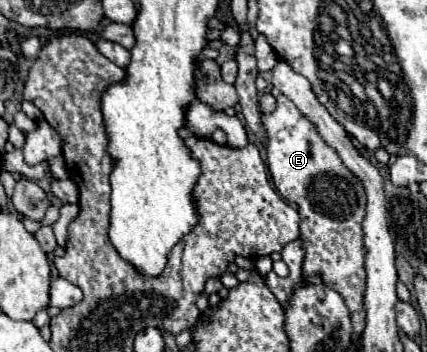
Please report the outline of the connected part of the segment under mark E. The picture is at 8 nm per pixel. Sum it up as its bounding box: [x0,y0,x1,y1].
[262,95,366,335]

